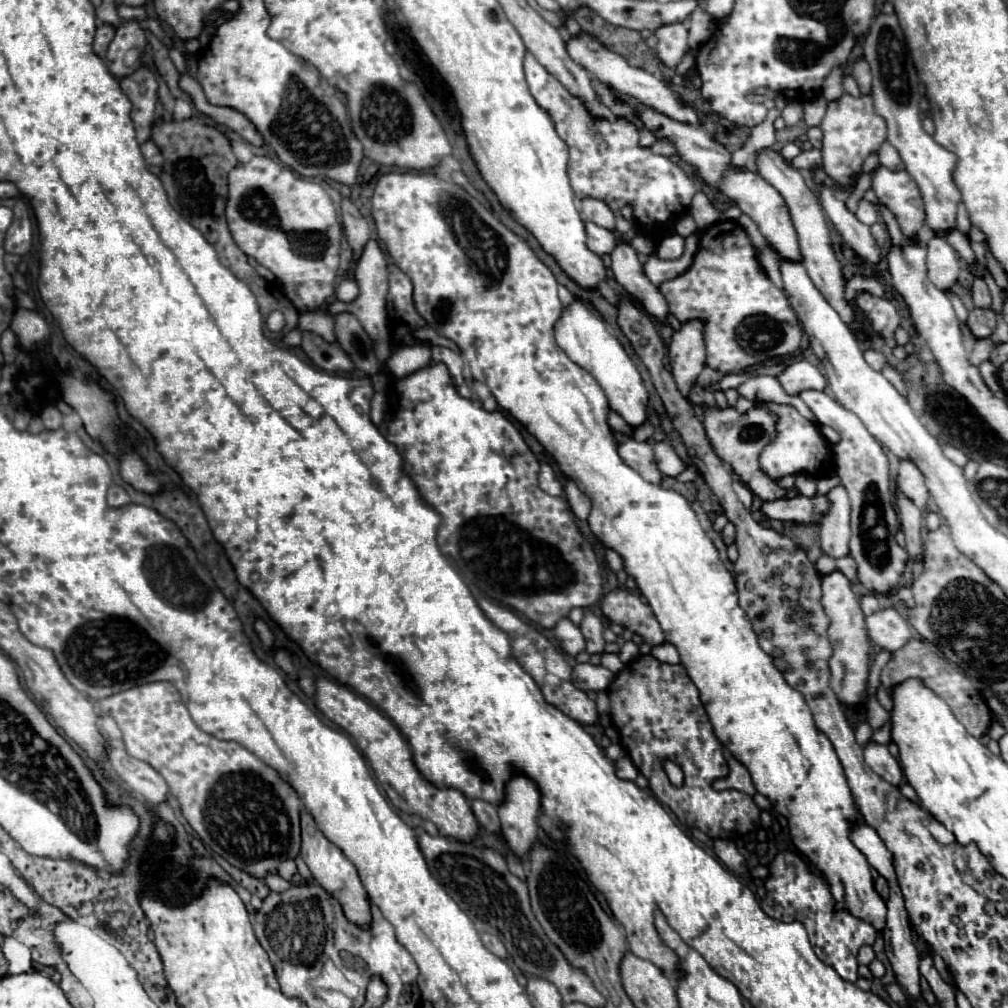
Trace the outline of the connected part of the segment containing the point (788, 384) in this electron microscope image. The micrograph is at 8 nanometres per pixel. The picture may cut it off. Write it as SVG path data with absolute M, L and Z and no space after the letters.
M795 361L777 375L787 395L799 395L805 389L825 389L825 377L807 361Z

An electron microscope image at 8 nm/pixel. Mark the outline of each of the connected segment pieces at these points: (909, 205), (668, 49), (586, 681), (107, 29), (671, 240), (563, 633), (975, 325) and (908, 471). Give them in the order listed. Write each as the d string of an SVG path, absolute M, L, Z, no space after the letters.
M877 167L873 173L873 191L877 199L895 215L903 235L917 239L919 229L925 225L925 211L917 183L907 171L889 171Z
M683 23L679 25L665 25L663 29L657 29L655 35L659 37L657 43L657 57L665 67L677 67L687 53L687 27Z
M577 663L573 667L573 681L575 687L583 691L605 691L607 685L611 685L613 673L601 665L591 663Z
M103 23L103 25L97 27L97 35L95 35L95 41L93 41L93 49L95 49L95 53L97 53L101 59L105 57L107 47L109 47L113 35L115 35L115 27L113 27L113 25L105 25L105 23Z
M669 233L669 235L659 237L659 245L655 249L655 255L659 259L679 259L683 255L683 249L685 249L685 239L681 235Z
M569 619L559 621L559 625L555 627L555 639L557 639L559 647L569 655L577 655L577 653L585 651L585 637L579 631L579 627L573 625Z
M973 309L971 321L967 319L967 325L969 325L969 329L973 331L975 337L989 337L995 331L997 321L995 321L993 313L981 311L981 309Z
M901 461L897 469L897 487L899 493L903 493L907 499L911 499L917 507L927 507L929 501L929 491L923 481L923 473L911 463L911 461Z

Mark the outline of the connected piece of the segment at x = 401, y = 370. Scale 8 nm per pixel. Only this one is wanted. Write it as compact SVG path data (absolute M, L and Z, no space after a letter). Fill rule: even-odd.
M423 345L399 347L387 361L387 371L401 377L407 377L423 367L427 367L427 349L423 349Z

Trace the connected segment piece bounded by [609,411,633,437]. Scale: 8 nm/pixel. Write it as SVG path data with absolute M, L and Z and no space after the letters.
M615 411L609 413L609 423L611 423L611 427L613 427L615 431L619 431L619 433L623 433L623 435L629 435L629 437L633 435L633 429L631 429Z

